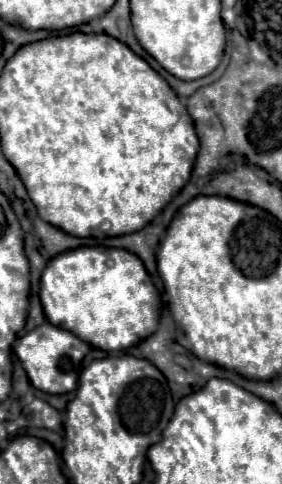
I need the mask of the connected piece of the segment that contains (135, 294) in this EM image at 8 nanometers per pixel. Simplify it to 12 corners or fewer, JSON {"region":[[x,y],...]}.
{"region":[[83,246],[41,274],[51,324],[105,352],[157,330],[129,250]]}

